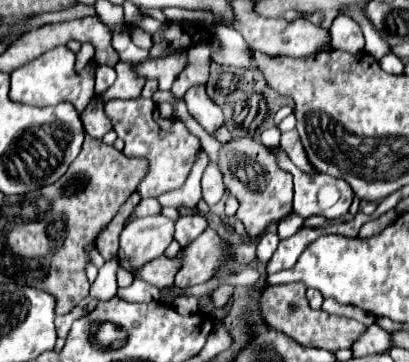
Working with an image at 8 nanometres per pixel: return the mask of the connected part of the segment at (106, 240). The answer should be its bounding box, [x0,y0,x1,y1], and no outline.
[97,192,141,260]

